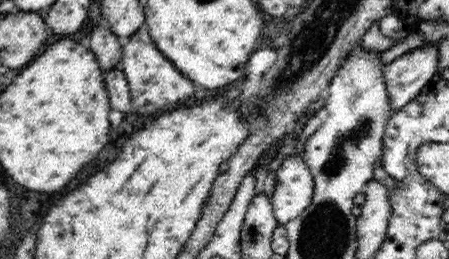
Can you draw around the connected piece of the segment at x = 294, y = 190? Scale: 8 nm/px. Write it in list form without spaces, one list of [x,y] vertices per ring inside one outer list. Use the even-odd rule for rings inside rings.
[[[299,154],[285,157],[274,167],[275,185],[271,203],[279,224],[297,218],[312,204],[315,180],[309,166]]]

